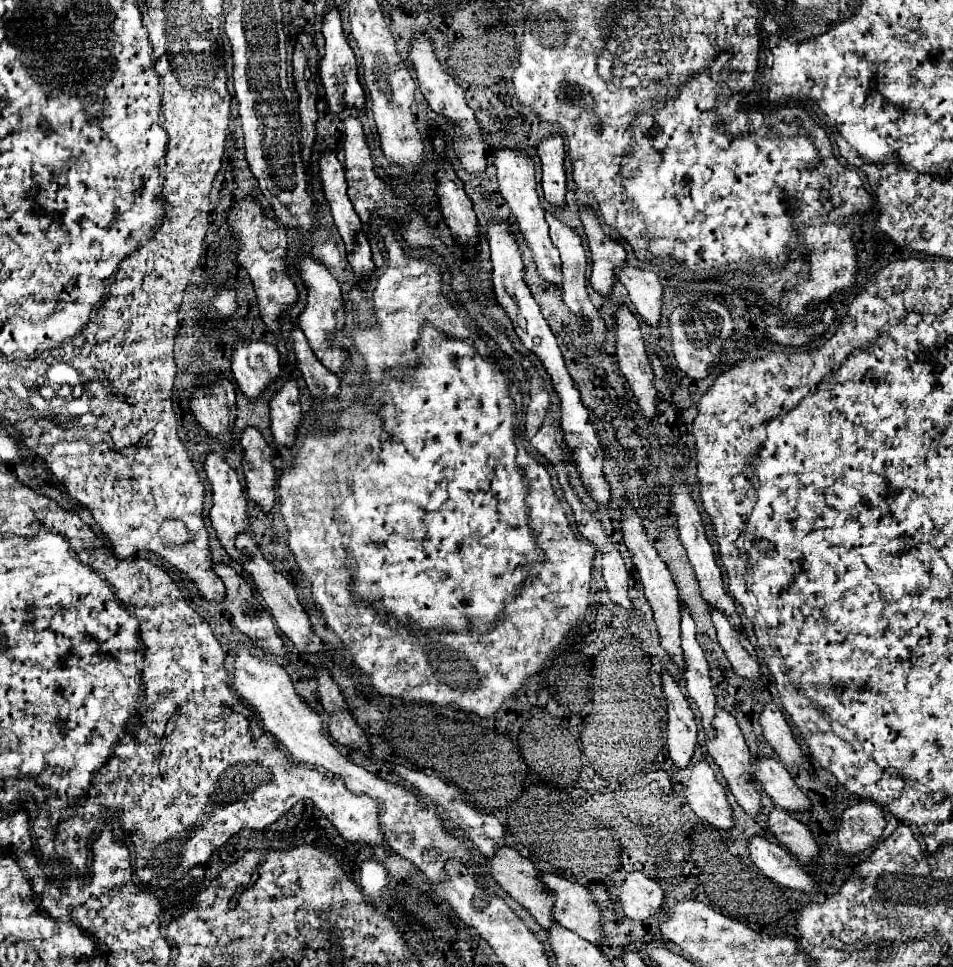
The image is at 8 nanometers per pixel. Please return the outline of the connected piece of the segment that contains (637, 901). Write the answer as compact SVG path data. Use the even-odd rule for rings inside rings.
M633 871L621 883L617 901L621 911L635 921L647 921L663 909L663 889L639 871Z

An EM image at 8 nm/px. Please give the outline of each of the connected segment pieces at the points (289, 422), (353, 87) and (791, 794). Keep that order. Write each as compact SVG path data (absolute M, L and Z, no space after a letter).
M287 379L283 387L269 401L271 415L271 433L275 443L291 447L297 425L301 421L301 403L299 403L299 385L293 379Z
M333 5L327 7L327 13L323 15L321 33L325 37L325 57L321 59L321 83L323 83L325 93L327 93L329 111L339 113L345 107L363 107L365 95L363 95L363 87L361 87L359 77L357 77L355 53L353 53L353 49L349 47L349 43L345 39L337 7L333 7Z
M759 757L755 765L755 781L763 787L763 791L775 801L775 805L787 811L807 811L811 809L811 801L807 795L795 785L787 769L781 761L773 757Z

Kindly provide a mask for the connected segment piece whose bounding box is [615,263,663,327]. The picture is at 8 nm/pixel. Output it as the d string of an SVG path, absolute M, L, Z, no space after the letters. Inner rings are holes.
M621 265L615 269L617 279L627 287L629 299L635 307L635 311L649 323L657 325L661 315L661 299L663 299L663 287L659 283L659 277L649 269L639 269L635 265Z

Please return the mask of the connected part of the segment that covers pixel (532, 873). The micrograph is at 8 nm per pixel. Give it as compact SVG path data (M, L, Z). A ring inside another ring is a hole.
M499 847L493 857L487 857L487 869L489 869L489 875L497 881L497 885L499 885L505 893L509 893L515 901L519 901L543 929L549 929L549 927L551 927L551 923L553 923L553 917L551 917L553 899L547 895L547 891L545 891L545 889L541 887L541 883L537 881L539 871L533 867L531 861L527 861L525 857L521 857L521 855L519 855L515 849L511 849L511 847Z

